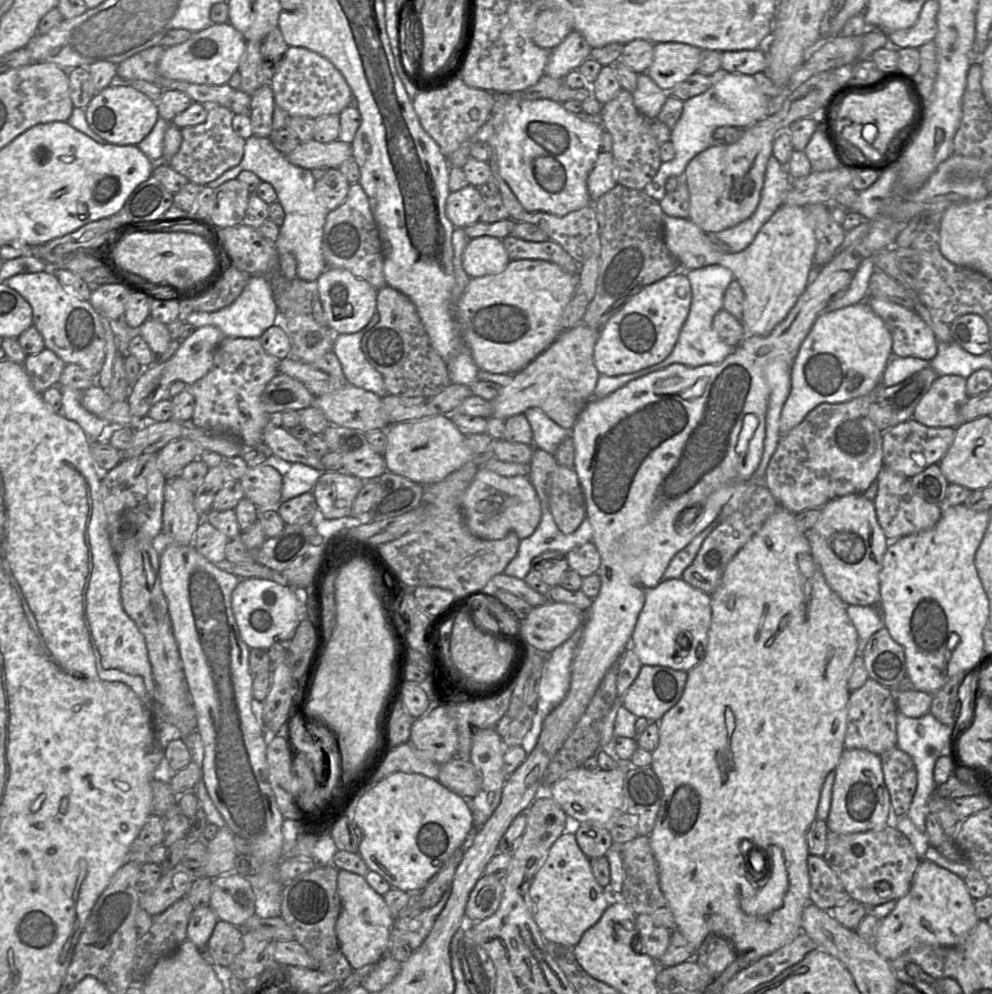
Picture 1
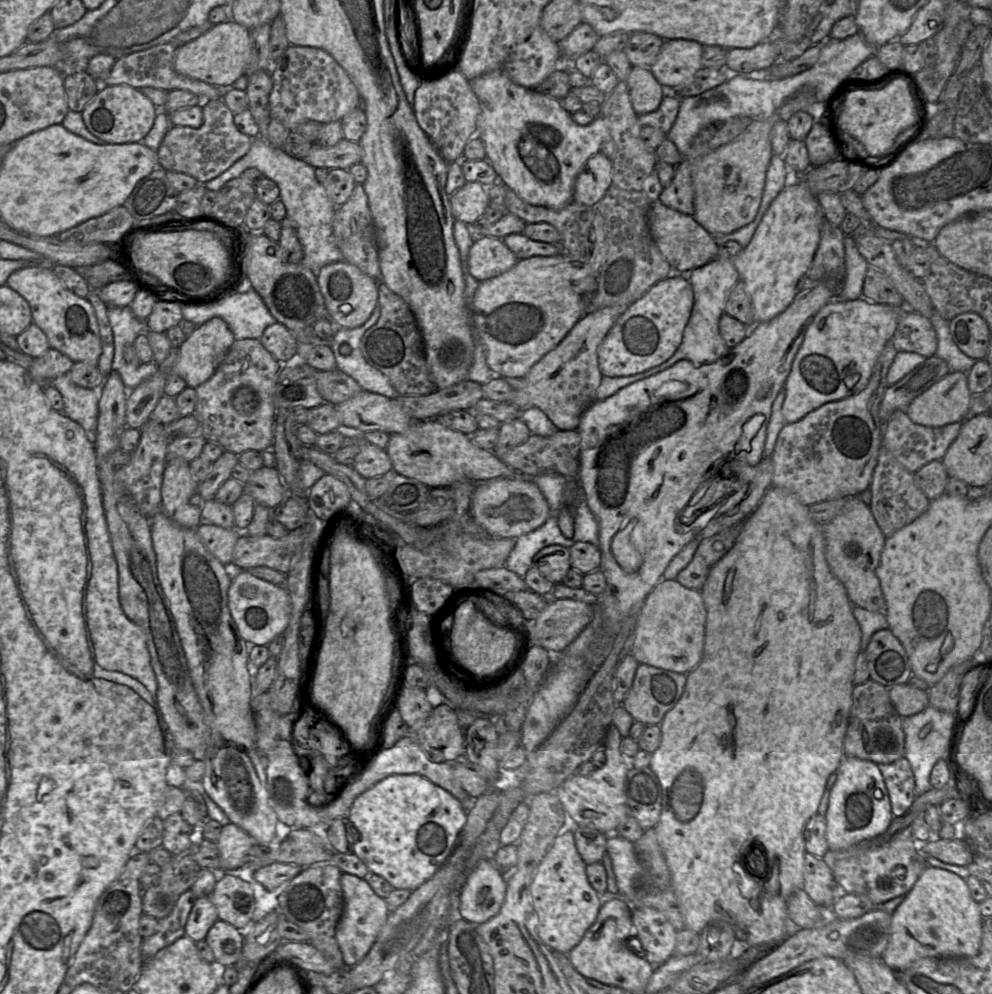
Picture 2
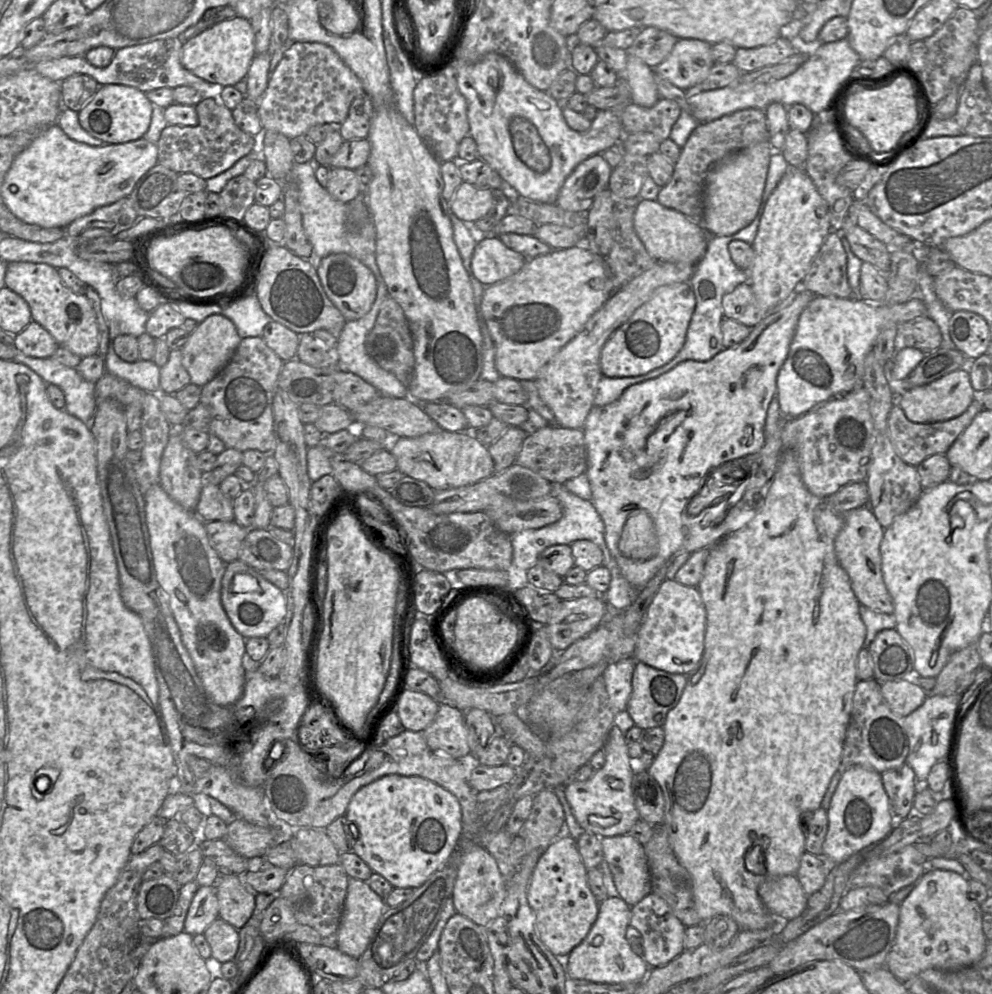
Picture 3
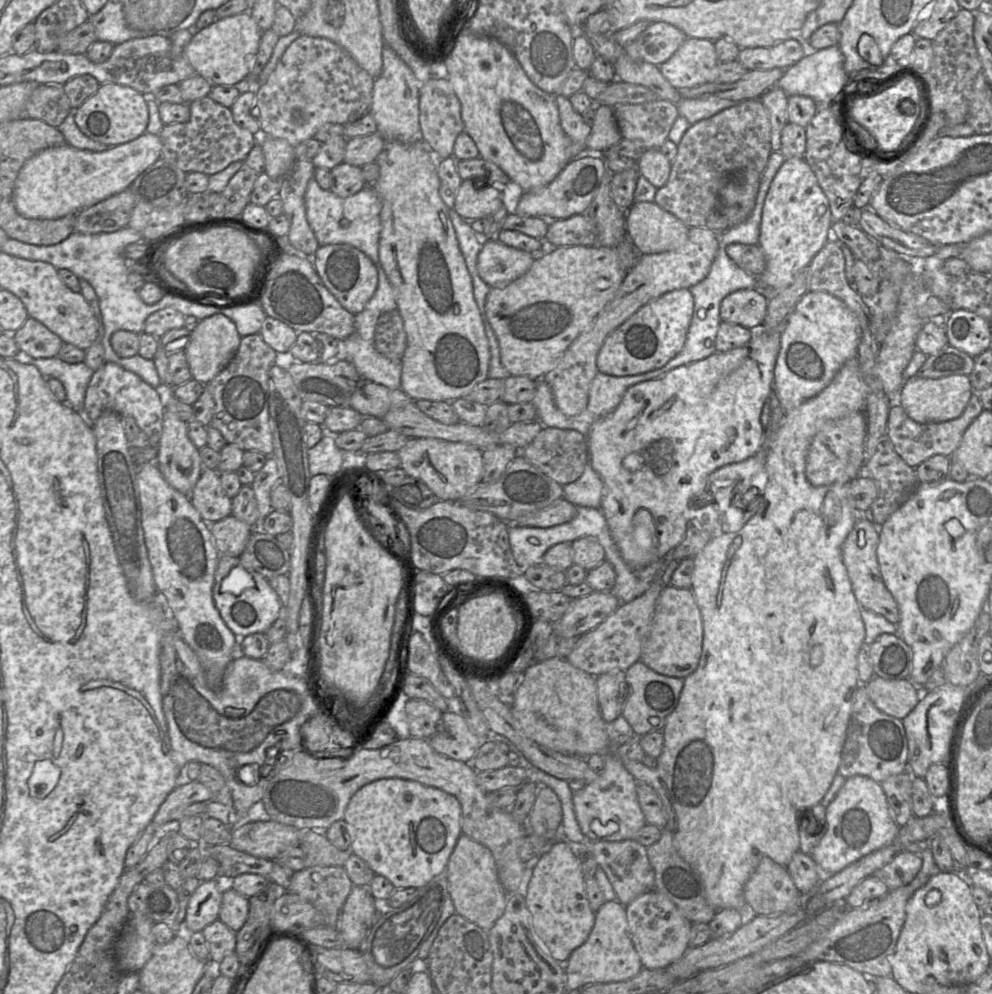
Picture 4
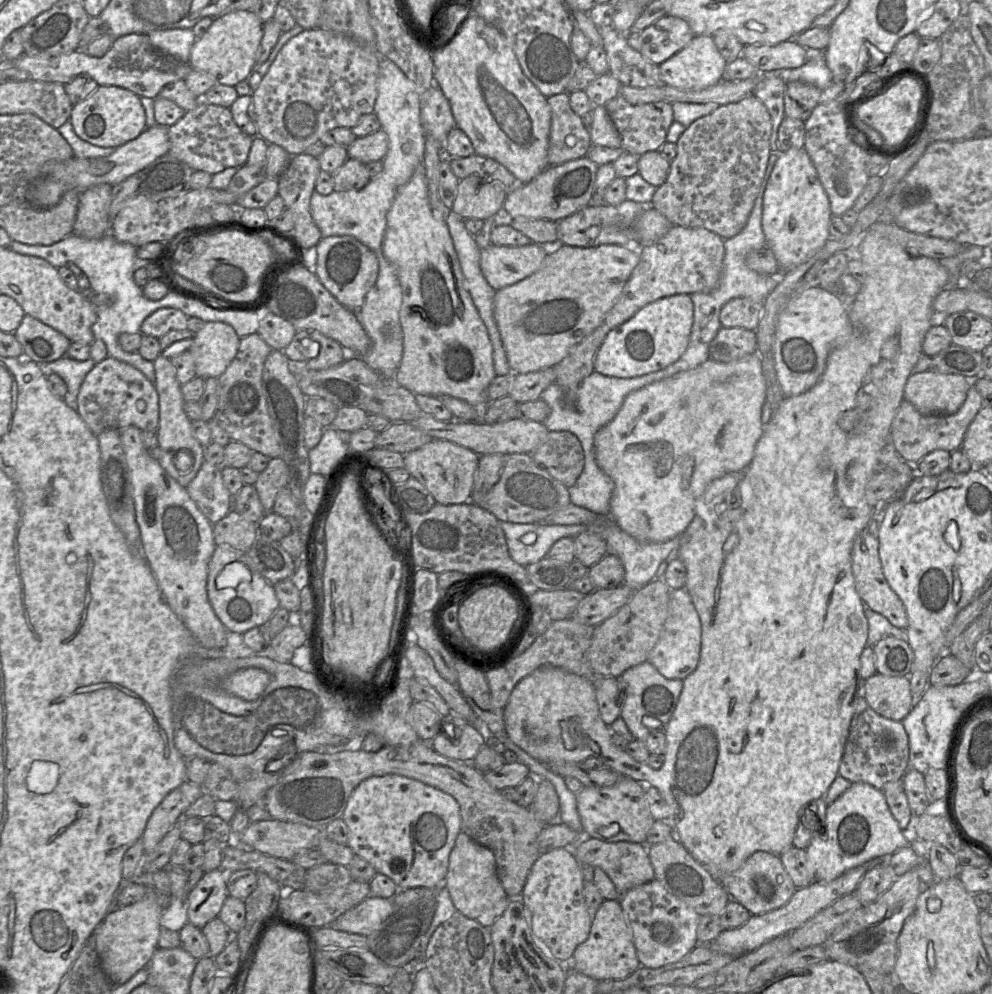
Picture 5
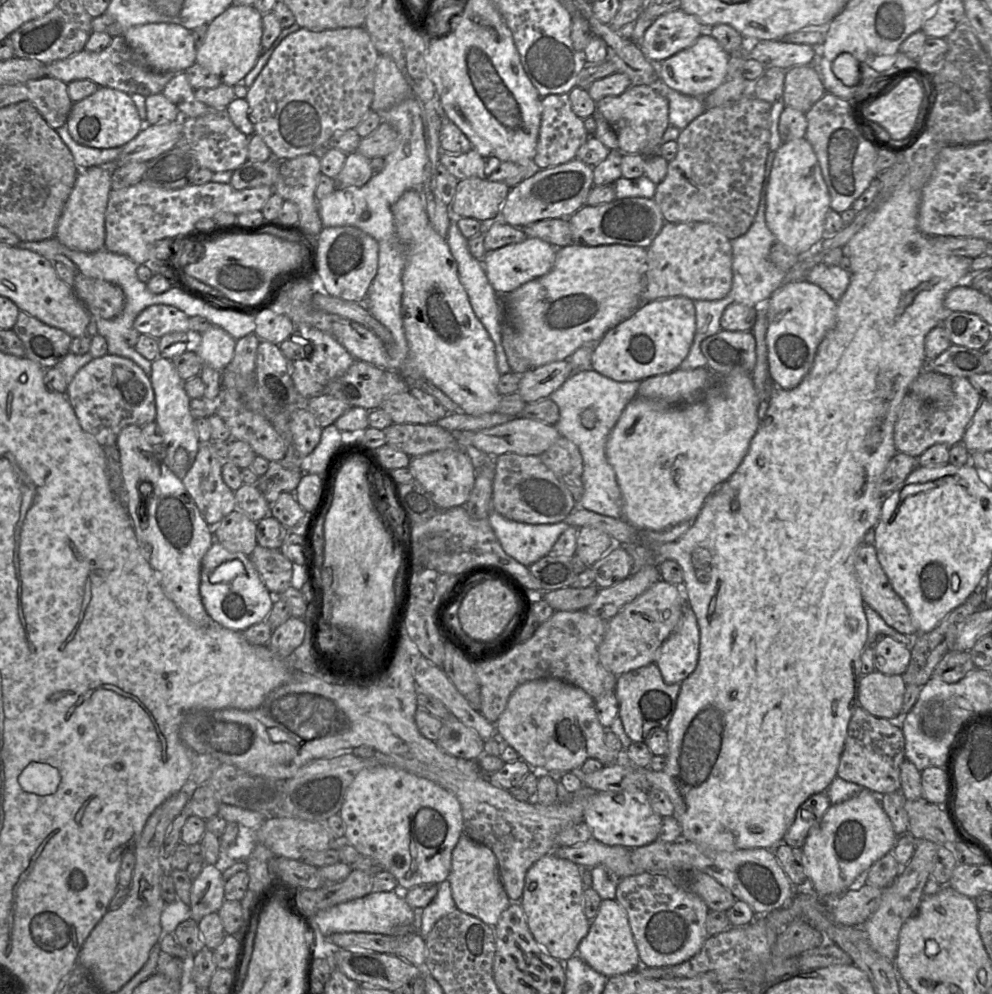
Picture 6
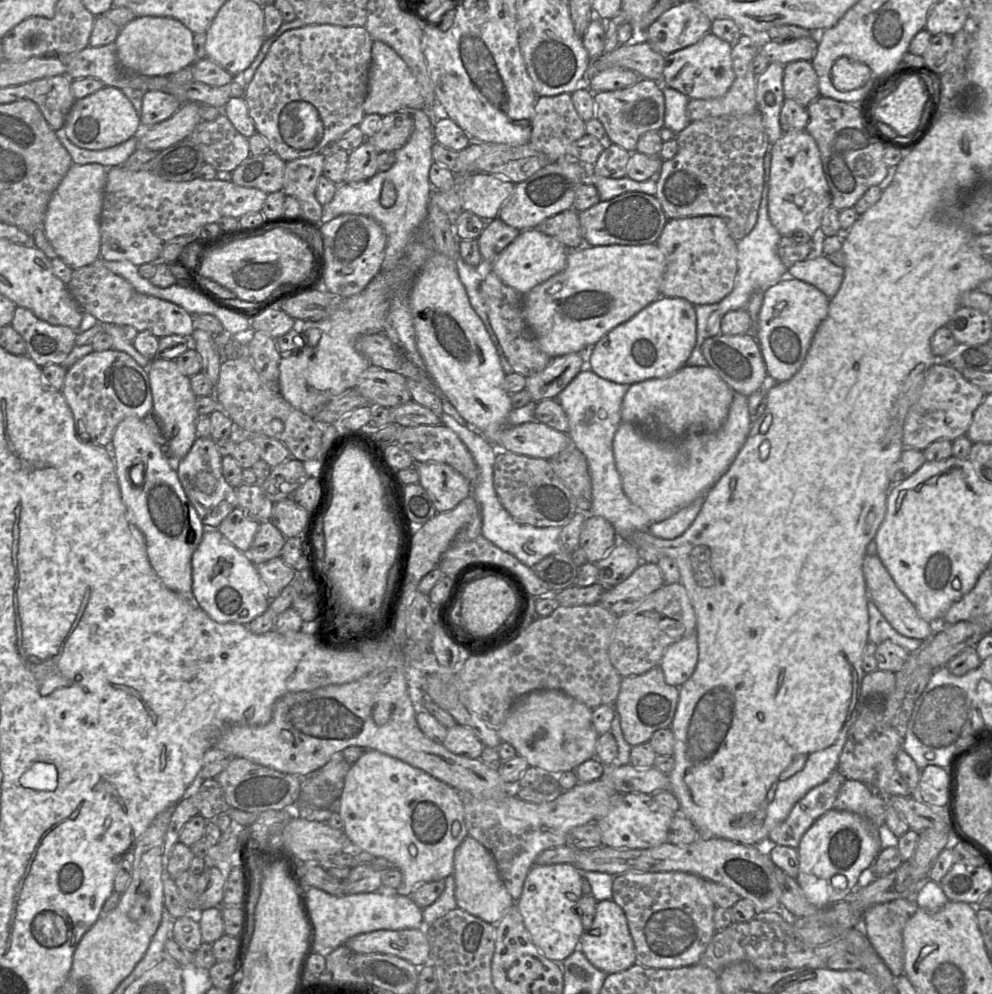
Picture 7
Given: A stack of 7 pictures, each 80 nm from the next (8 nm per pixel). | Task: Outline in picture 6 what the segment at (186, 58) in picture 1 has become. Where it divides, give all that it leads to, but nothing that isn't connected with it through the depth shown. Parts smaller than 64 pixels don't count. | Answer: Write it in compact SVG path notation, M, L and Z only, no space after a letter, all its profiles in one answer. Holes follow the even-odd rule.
M232 4L208 27L203 44L197 49L196 63L217 75L222 83L234 87L251 71L261 55L263 14L254 6Z

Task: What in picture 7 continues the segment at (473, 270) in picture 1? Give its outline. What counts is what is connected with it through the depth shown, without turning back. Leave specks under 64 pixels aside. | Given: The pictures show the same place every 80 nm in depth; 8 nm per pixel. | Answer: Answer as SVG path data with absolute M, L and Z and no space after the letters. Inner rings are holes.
M537 228L523 230L488 267L506 285L525 295L536 285L562 271L569 249L556 238Z

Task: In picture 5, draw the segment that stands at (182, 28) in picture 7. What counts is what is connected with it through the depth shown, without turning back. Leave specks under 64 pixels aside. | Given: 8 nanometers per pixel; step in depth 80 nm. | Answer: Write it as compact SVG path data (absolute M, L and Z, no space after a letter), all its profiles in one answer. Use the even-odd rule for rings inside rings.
M170 29L147 33L151 44L183 62L189 62L196 37L192 29Z

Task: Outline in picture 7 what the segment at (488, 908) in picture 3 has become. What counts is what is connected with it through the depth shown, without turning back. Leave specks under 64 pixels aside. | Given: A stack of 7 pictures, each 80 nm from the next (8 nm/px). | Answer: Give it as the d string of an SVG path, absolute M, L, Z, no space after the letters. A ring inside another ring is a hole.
M469 835L455 849L453 877L457 907L485 922L496 925L515 904L501 879L492 853Z

